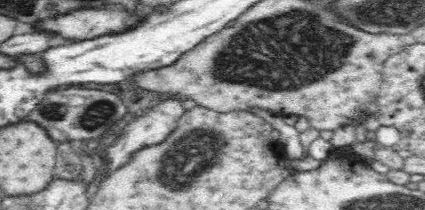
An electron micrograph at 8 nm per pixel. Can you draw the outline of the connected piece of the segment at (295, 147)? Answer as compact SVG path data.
M249 108L247 112L259 116L268 123L271 123L274 129L281 133L279 142L284 147L287 158L292 160L305 160L308 157L307 151L300 142L299 132L294 126L286 124L281 115L273 115L263 108Z

